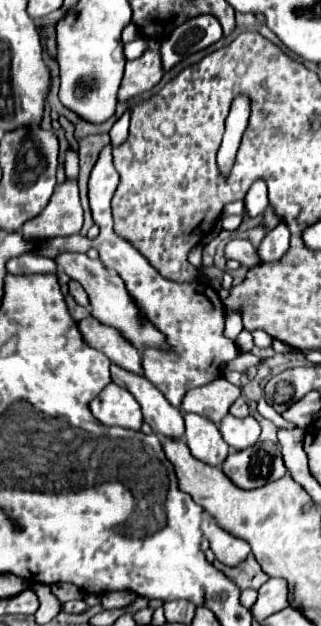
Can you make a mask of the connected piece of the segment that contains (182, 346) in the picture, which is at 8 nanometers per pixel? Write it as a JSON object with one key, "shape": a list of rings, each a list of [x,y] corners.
{"shape":[[[107,145],[101,151],[89,177],[89,205],[91,205],[95,225],[99,225],[99,237],[93,239],[93,247],[99,251],[101,263],[123,277],[129,295],[145,311],[147,319],[167,337],[171,345],[169,351],[146,349],[142,353],[143,371],[145,377],[165,395],[165,399],[173,407],[179,407],[183,395],[189,389],[201,387],[217,379],[221,375],[219,365],[223,361],[237,359],[241,351],[233,339],[223,335],[225,307],[221,303],[219,293],[213,289],[213,285],[203,281],[173,283],[161,277],[129,241],[113,233],[111,199],[119,181],[119,174],[111,161],[111,145]]]}

